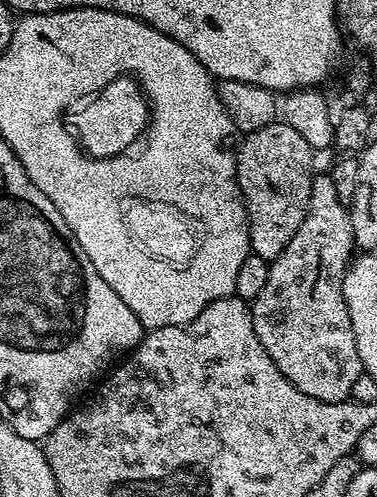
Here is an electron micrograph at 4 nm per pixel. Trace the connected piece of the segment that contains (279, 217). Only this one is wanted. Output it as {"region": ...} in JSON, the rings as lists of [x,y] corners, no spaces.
{"region":[[[275,122],[255,132],[245,133],[236,148],[238,185],[250,220],[251,253],[265,260],[274,260],[292,242],[292,234],[300,230],[312,194],[315,149],[304,142],[292,126]]]}

